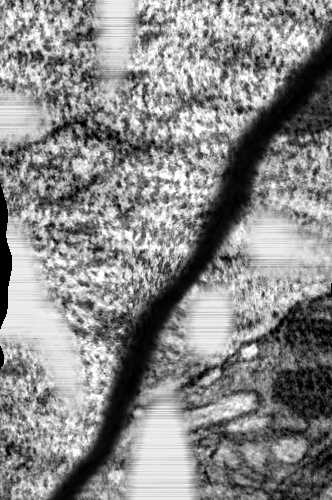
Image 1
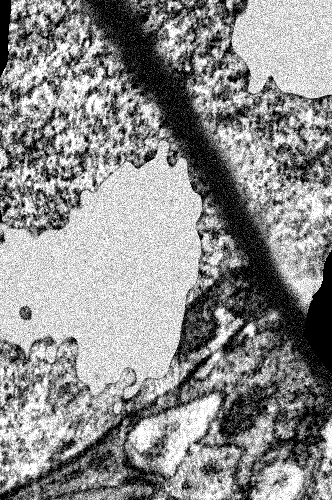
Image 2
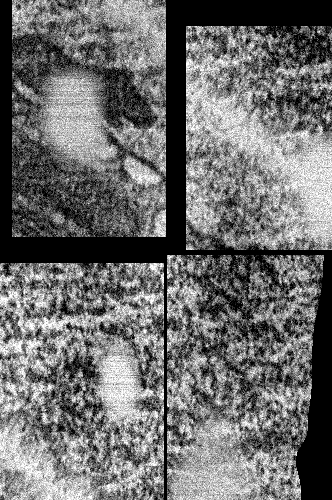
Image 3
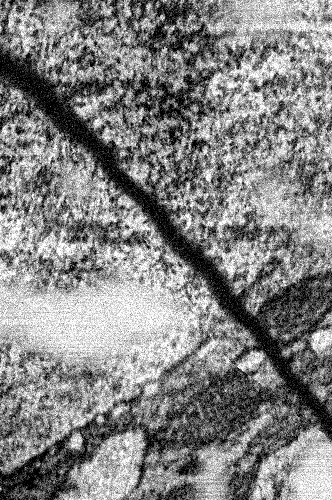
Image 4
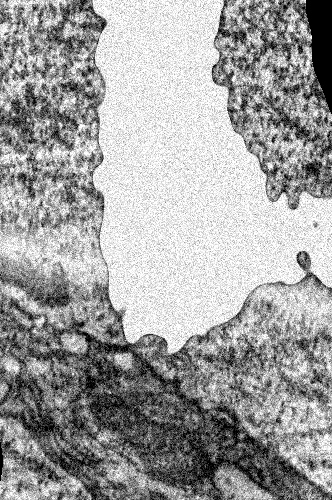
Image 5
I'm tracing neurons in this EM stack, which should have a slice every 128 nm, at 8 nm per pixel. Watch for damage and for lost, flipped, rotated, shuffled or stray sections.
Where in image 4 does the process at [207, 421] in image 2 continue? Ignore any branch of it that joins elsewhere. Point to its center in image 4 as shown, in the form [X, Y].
[113, 468]

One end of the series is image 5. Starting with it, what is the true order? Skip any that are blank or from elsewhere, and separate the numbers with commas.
5, 4, 3, 2, 1

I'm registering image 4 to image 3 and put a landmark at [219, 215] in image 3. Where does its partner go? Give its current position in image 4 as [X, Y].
[110, 391]

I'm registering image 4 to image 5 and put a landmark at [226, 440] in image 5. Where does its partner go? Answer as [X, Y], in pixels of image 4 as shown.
[112, 417]

